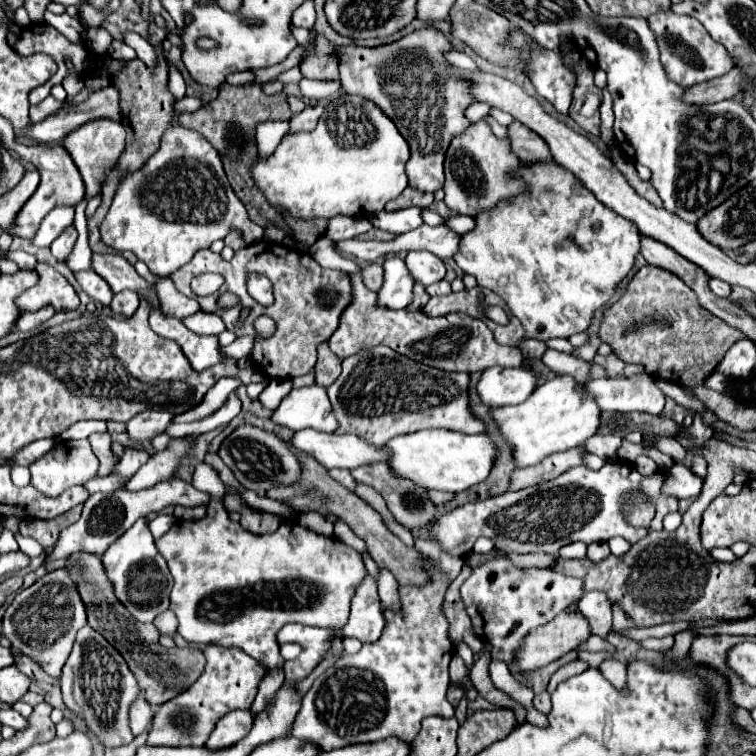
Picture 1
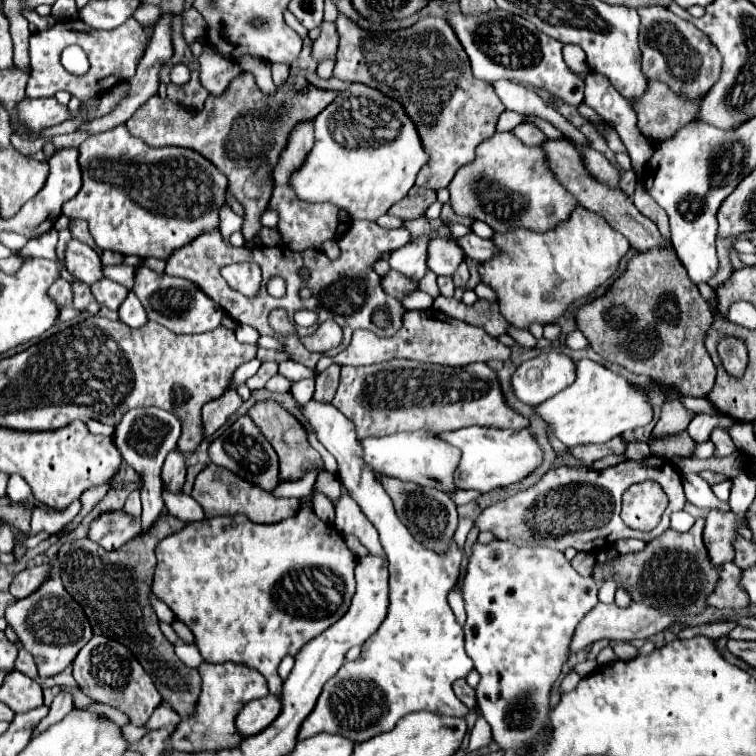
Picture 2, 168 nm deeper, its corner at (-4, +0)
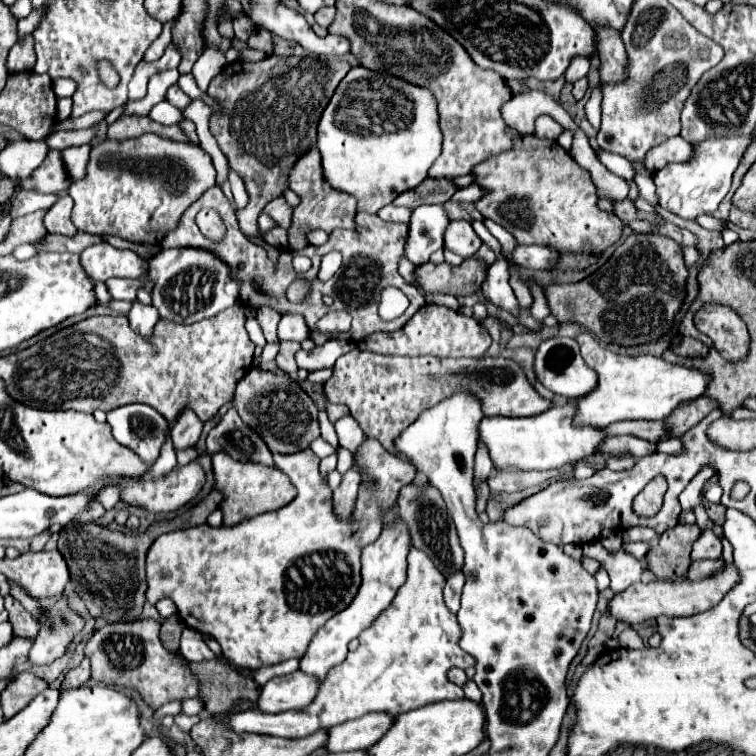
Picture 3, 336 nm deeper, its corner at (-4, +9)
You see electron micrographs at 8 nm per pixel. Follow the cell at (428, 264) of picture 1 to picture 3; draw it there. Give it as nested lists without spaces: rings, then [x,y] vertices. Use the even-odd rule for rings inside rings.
[[[456,220],[456,222],[448,224],[446,234],[444,234],[444,248],[446,250],[450,250],[462,258],[470,258],[476,254],[480,244],[482,244],[482,240],[476,236],[470,222]]]

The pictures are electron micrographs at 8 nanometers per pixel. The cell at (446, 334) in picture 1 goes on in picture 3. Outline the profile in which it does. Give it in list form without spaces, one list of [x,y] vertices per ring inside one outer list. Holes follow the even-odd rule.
[[[424,304],[406,322],[406,326],[402,330],[398,330],[398,332],[372,332],[366,338],[362,338],[356,346],[360,350],[370,350],[370,352],[388,354],[388,356],[426,356],[426,354],[430,354],[430,356],[440,356],[440,358],[446,358],[446,356],[480,358],[486,354],[490,344],[492,344],[490,334],[474,318],[468,318],[452,308],[446,308],[446,306]]]

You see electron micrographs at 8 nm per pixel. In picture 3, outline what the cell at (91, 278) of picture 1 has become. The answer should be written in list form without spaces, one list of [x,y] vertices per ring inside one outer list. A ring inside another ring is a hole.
[[[110,278],[106,284],[114,300],[128,300],[128,302],[136,298],[136,290],[140,286],[138,280],[126,280],[126,278]]]

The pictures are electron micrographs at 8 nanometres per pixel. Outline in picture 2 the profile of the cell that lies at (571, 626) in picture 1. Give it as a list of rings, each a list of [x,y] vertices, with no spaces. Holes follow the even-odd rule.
[[[632,601],[626,609],[618,607],[618,605],[604,605],[598,603],[594,611],[590,611],[584,621],[578,625],[578,633],[574,633],[574,641],[570,643],[570,651],[576,653],[588,645],[592,645],[594,641],[600,639],[614,639],[614,641],[636,641],[636,639],[648,639],[656,633],[662,633],[664,629],[668,629],[674,623],[674,617],[662,613],[660,609],[648,607],[644,603]]]

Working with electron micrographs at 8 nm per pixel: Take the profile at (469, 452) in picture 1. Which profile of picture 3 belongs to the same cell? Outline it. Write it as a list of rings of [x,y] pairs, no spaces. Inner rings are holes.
[[[574,404],[552,406],[550,410],[530,418],[484,418],[478,424],[478,440],[488,448],[496,470],[552,470],[562,468],[568,462],[592,456],[596,446],[604,440],[604,432],[598,428],[574,428],[572,426]]]

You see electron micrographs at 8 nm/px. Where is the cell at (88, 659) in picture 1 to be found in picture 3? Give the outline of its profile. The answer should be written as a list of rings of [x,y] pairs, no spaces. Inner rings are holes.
[[[136,620],[130,624],[106,624],[98,628],[86,642],[84,654],[90,660],[92,680],[106,686],[124,686],[136,690],[142,700],[158,708],[170,700],[184,700],[198,696],[198,680],[190,674],[182,662],[170,654],[158,638],[160,622],[156,620]]]

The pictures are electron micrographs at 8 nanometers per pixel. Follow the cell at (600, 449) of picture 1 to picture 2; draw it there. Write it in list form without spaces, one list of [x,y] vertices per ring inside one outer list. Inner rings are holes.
[[[625,439],[626,443],[626,453],[631,456],[631,460],[640,461],[644,457],[649,457],[651,455],[650,448],[647,442],[641,442],[638,440],[630,441]]]

